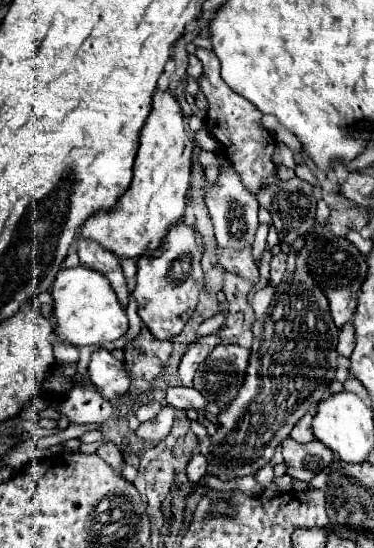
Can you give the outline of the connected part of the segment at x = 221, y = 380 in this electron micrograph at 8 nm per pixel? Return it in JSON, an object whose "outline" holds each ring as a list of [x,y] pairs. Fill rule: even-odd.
{"outline":[[[219,344],[207,356],[207,360],[199,364],[195,378],[193,378],[193,388],[199,390],[207,402],[215,402],[223,410],[237,398],[237,392],[245,382],[245,370],[249,366],[249,356],[251,356],[249,348],[241,348],[237,344]]]}

